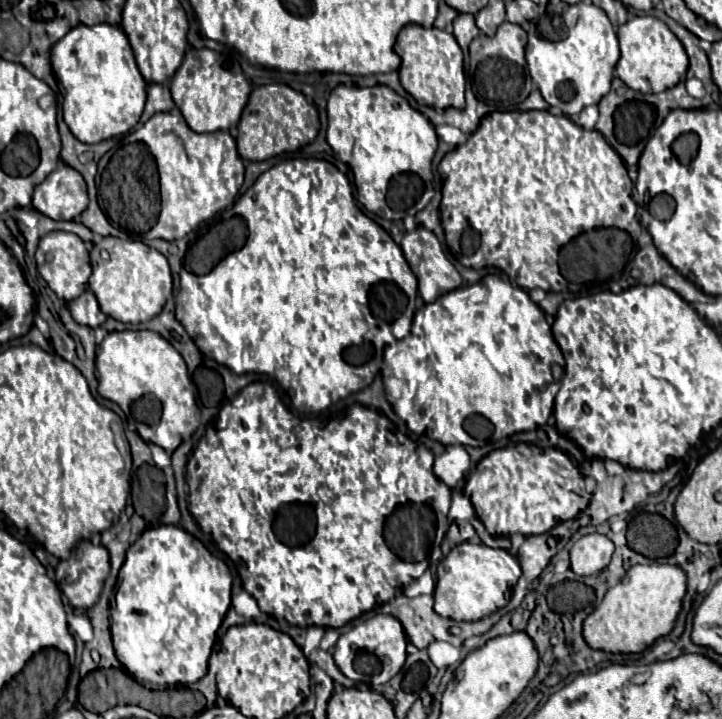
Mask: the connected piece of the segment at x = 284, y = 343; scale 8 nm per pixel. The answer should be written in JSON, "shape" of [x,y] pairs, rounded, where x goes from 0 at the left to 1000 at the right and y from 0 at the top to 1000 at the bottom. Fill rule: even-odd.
{"shape":[[[407,220],[391,224],[377,231],[374,236],[368,236],[366,242],[360,242],[360,248],[352,253],[352,259],[343,261],[324,281],[324,295],[330,300],[335,300],[343,312],[341,342],[330,350],[319,350],[313,359],[307,359],[307,364],[294,378],[288,378],[283,384],[271,384],[266,378],[258,378],[256,374],[252,374],[249,380],[248,406],[247,414],[244,414],[244,445],[266,467],[266,473],[271,476],[277,490],[283,490],[283,495],[288,495],[288,498],[296,498],[302,506],[310,506],[313,512],[319,512],[327,520],[355,517],[355,520],[371,520],[371,523],[382,526],[385,534],[393,540],[393,545],[402,551],[404,565],[418,576],[446,573],[457,562],[463,562],[463,559],[468,559],[468,556],[474,556],[490,545],[499,545],[501,540],[515,534],[515,529],[524,520],[532,498],[529,495],[512,495],[512,476],[515,473],[512,473],[510,451],[504,445],[504,434],[499,428],[499,420],[504,417],[501,412],[507,412],[510,431],[515,434],[515,439],[524,451],[568,451],[568,445],[573,439],[573,417],[571,417],[568,396],[578,396],[578,388],[568,376],[554,342],[540,331],[540,325],[493,287],[482,248],[463,228],[457,228],[452,223]],[[493,314],[504,314],[504,325],[493,323]]]}

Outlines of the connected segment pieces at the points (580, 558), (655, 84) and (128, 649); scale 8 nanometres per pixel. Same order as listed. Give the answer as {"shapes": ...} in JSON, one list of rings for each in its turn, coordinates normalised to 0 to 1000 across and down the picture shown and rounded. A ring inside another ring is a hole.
{"shapes":[[[[812,743],[789,765],[789,790],[801,801],[817,801],[837,793],[848,776],[850,757],[837,743]]],[[[881,22],[856,39],[859,83],[853,89],[853,106],[881,128],[920,128],[942,114],[953,97],[953,78],[947,64],[928,39],[906,22]]],[[[222,730],[222,734],[202,737],[202,740],[194,745],[194,751],[188,751],[188,757],[183,757],[183,759],[177,762],[175,782],[172,782],[172,787],[166,790],[166,798],[163,798],[161,848],[158,848],[158,854],[152,854],[152,876],[155,876],[155,893],[158,893],[161,915],[163,915],[163,918],[169,921],[169,926],[177,932],[177,937],[183,937],[193,951],[208,960],[237,957],[242,953],[258,954],[258,951],[266,951],[266,949],[277,946],[288,933],[288,917],[299,894],[299,879],[307,868],[307,860],[312,858],[320,843],[321,808],[321,800],[312,782],[296,776],[296,773],[285,765],[285,759],[283,759],[277,751],[271,751],[269,745],[263,745],[263,743],[260,743],[255,734],[249,734],[248,730]]]]}

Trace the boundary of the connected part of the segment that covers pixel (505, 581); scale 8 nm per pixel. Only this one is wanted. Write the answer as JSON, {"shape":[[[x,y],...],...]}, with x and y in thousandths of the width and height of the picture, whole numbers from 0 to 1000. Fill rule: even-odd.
{"shape":[[[640,754],[623,765],[623,771],[607,784],[607,807],[601,823],[601,848],[632,865],[665,862],[679,857],[704,840],[709,818],[720,804],[720,784],[713,773],[693,762],[676,762],[670,757]]]}

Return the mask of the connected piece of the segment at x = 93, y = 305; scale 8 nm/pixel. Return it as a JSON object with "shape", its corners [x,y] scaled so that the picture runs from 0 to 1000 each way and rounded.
{"shape":[[[119,403],[114,412],[108,412],[105,417],[94,420],[94,428],[100,434],[100,442],[105,445],[105,451],[116,451],[125,456],[136,456],[139,451],[147,448],[147,437],[139,431],[133,412]]]}

